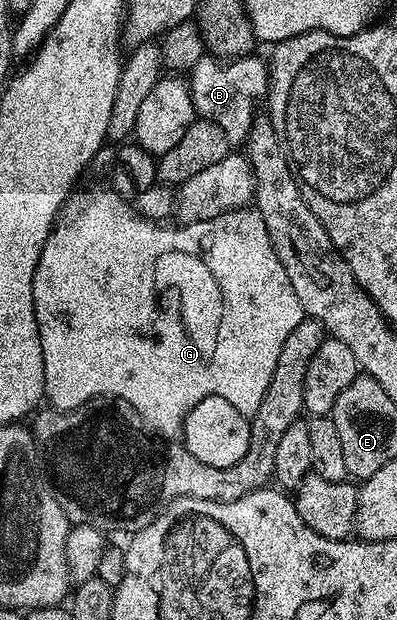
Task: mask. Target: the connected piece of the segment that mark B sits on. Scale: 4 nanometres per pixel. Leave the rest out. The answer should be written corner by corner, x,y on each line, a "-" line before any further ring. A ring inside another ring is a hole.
205,55
189,70
191,102
196,114
204,121
212,121
221,127
232,146
239,147
246,142
251,125
257,116
255,108
259,100
269,93
269,65
259,55
248,55
234,59
220,59

